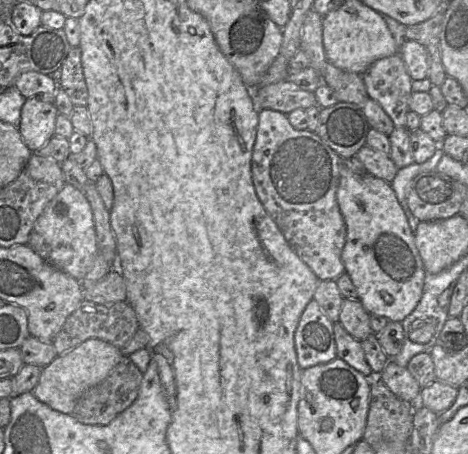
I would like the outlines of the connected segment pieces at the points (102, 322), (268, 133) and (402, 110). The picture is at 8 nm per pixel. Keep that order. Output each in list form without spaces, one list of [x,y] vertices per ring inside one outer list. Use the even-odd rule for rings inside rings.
[[[83,299],[75,311],[66,319],[52,344],[58,355],[62,355],[85,340],[92,338],[104,340],[122,349],[138,329],[139,323],[136,314],[128,302],[94,303]]]
[[[259,109],[251,162],[256,194],[287,242],[320,281],[336,280],[345,272],[341,253],[346,225],[336,199],[344,161],[315,132],[295,129],[286,114]]]
[[[401,54],[379,59],[362,74],[369,98],[375,100],[395,127],[406,128],[412,79]]]

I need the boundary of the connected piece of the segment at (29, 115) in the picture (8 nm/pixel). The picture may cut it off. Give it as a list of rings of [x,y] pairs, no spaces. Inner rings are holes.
[[[36,97],[25,100],[18,130],[32,153],[37,152],[55,135],[58,114],[54,103],[48,103]]]

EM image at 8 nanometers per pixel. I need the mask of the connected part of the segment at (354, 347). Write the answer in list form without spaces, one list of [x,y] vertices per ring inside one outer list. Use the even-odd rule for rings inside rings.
[[[339,321],[333,323],[333,332],[337,357],[367,378],[373,378],[375,375],[365,359],[361,342],[351,336]]]

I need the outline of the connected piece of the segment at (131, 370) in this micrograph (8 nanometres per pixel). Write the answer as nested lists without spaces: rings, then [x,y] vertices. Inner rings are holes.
[[[123,355],[119,363],[99,384],[88,388],[78,399],[72,415],[83,424],[108,425],[137,398],[143,374]]]

